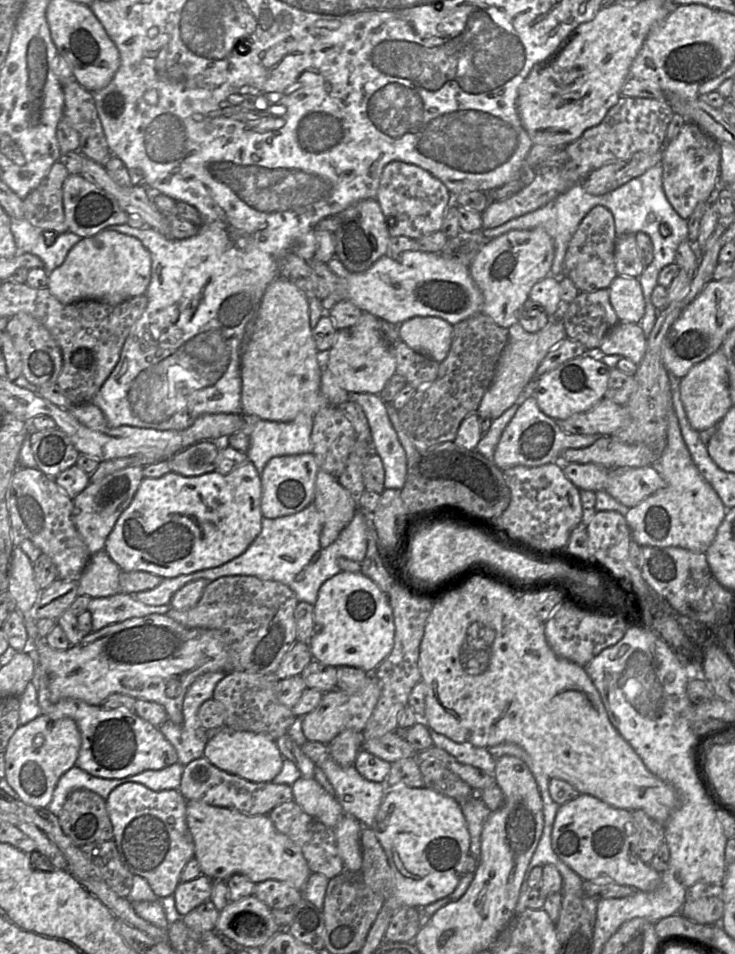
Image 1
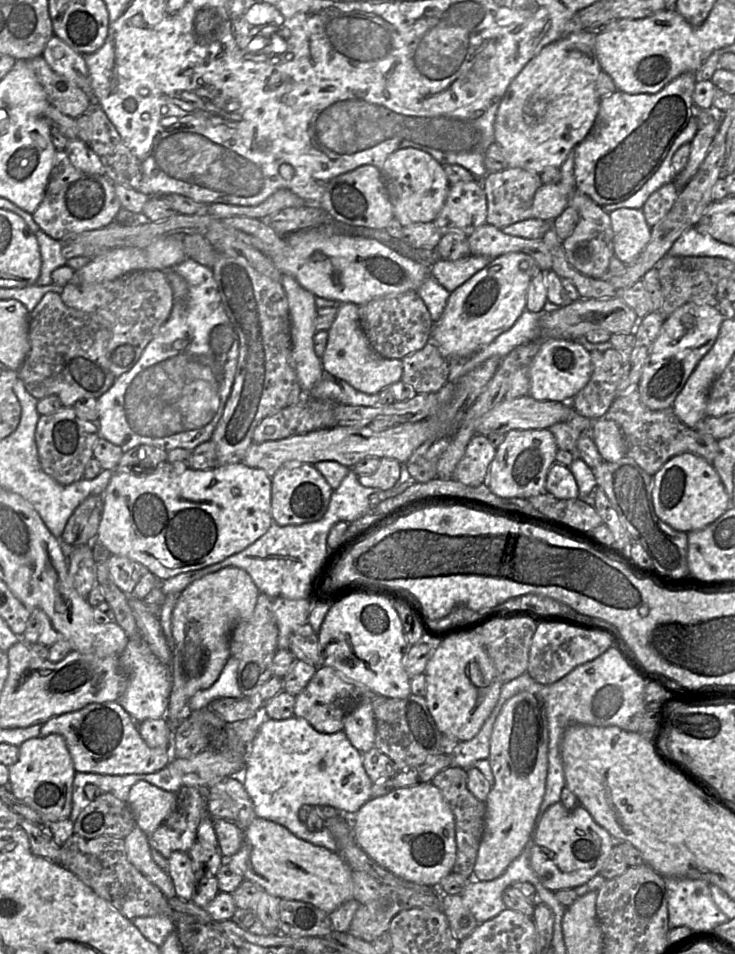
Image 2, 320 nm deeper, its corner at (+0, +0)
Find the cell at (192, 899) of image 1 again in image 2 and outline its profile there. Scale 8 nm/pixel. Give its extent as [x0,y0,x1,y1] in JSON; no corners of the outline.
[167,851,198,901]

